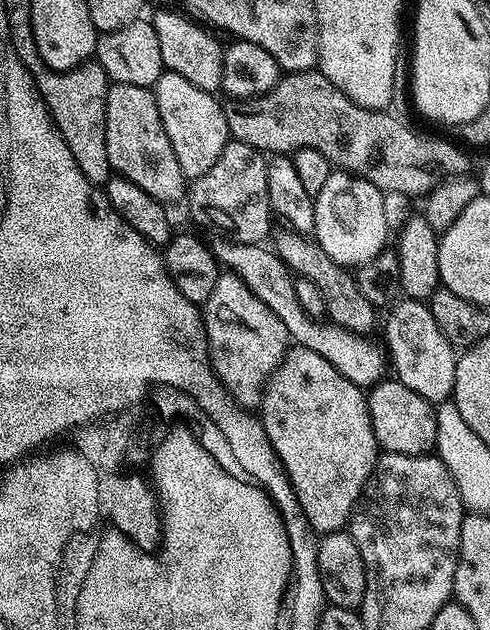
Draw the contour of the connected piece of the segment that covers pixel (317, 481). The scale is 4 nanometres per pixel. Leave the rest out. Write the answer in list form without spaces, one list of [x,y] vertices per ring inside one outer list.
[[[302,348],[288,349],[283,363],[278,366],[263,392],[261,421],[277,456],[283,472],[291,482],[305,520],[312,531],[320,535],[342,531],[351,521],[351,514],[359,505],[365,484],[375,471],[375,462],[381,453],[379,441],[375,439],[373,424],[367,407],[364,387],[354,386],[325,356]]]

